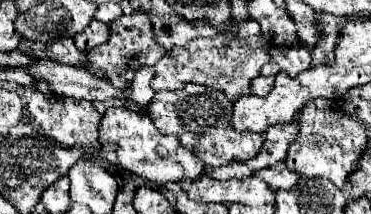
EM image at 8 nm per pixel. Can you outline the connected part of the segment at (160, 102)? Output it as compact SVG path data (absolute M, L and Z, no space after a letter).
M186 84L180 90L156 92L146 112L160 132L176 136L184 148L190 148L190 152L194 152L208 166L248 160L262 148L262 134L250 130L238 132L232 128L232 102L222 94L222 90L206 88L202 84Z

